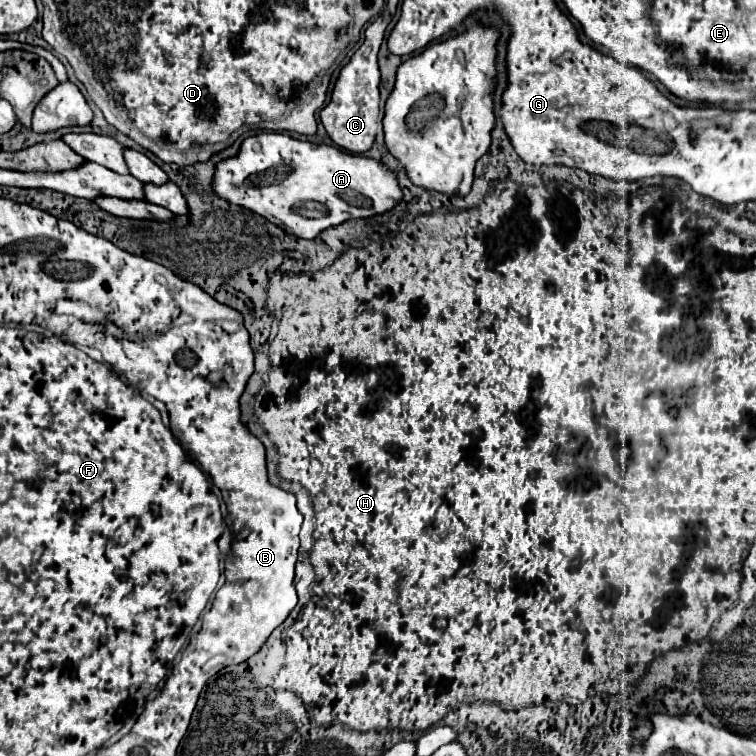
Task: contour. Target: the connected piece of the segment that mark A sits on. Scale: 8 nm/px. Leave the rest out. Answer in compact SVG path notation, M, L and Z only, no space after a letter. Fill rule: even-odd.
M260 133L252 135L242 143L242 149L236 157L222 161L216 167L214 191L230 203L238 203L270 223L282 227L290 235L302 239L314 239L324 229L336 227L350 219L370 219L392 211L404 197L396 173L386 169L380 161L370 157L352 155L332 145L316 145L310 141L298 141L286 133Z

